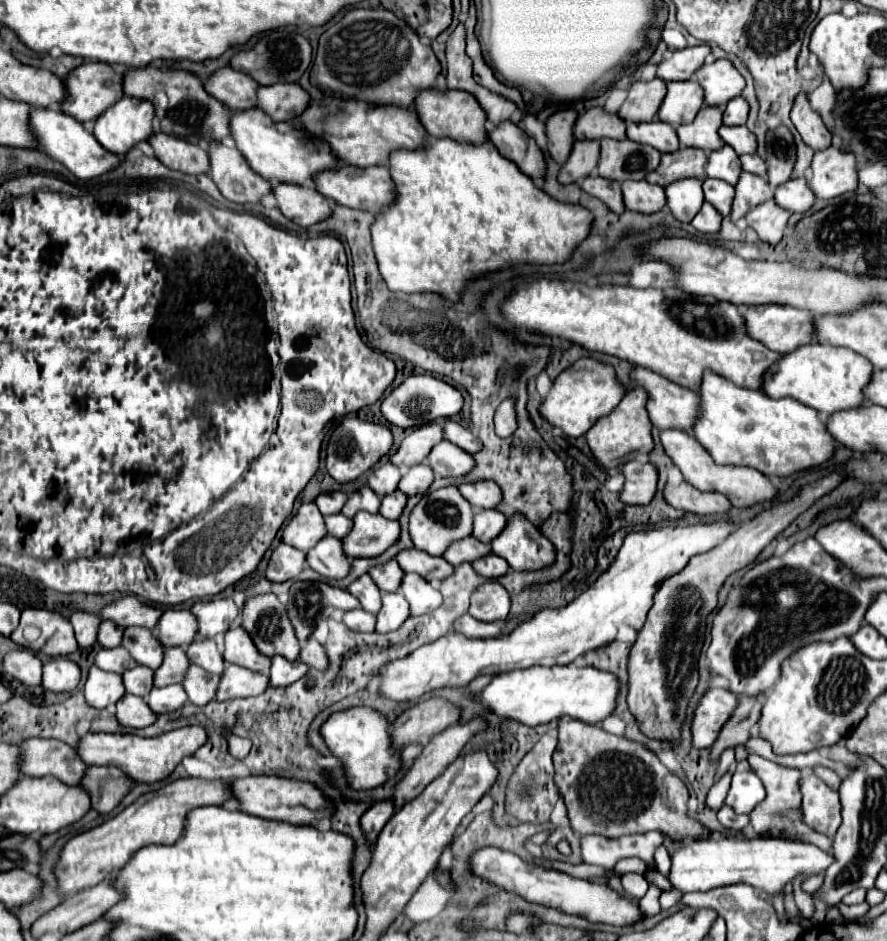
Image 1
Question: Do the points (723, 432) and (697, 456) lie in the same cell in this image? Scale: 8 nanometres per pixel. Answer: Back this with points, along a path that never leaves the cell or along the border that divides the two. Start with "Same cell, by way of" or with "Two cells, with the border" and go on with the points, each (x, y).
Two cells, with the border (692, 431), (696, 440), (702, 444), (718, 464), (754, 468), (754, 470), (758, 470), (758, 472), (765, 474), (769, 478), (774, 478), (776, 481)

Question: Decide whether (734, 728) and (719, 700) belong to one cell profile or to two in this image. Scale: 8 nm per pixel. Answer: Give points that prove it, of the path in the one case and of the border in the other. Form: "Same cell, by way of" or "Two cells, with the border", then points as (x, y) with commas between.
Two cells, with the border (711, 749), (714, 742), (718, 739), (723, 725), (731, 718), (731, 713), (734, 713), (734, 710), (737, 708), (739, 697)

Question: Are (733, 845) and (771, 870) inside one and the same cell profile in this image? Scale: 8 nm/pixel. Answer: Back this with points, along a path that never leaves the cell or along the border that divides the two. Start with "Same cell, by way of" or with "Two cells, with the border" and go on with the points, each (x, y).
Same cell, by way of (753, 853)

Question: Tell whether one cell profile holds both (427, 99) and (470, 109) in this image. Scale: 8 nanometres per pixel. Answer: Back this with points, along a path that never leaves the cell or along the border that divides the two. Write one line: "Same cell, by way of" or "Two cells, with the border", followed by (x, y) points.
Same cell, by way of (442, 100)

